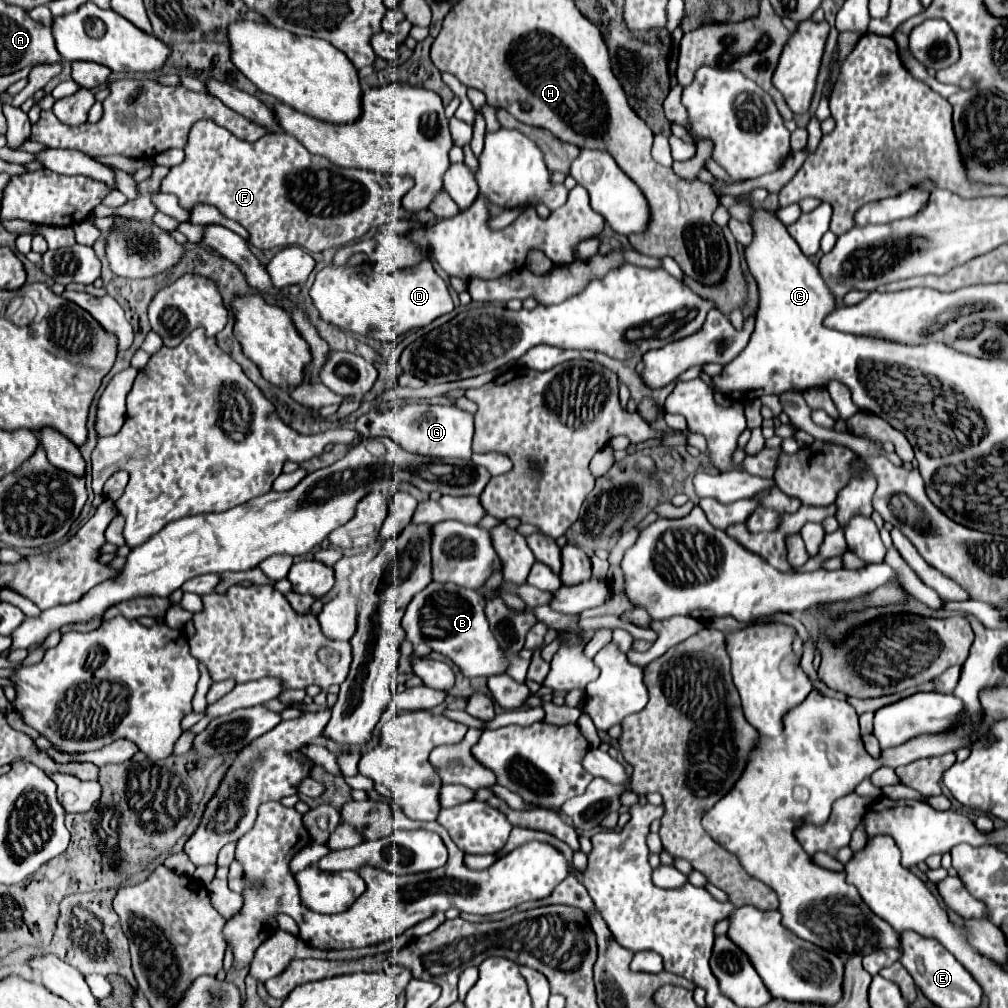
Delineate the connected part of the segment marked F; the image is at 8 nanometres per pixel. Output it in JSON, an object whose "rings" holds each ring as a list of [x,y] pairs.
{"rings":[[[200,120],[194,124],[186,148],[186,160],[170,168],[168,176],[160,180],[160,192],[174,194],[182,208],[188,210],[196,204],[210,204],[218,208],[222,216],[240,222],[250,234],[248,242],[260,250],[278,246],[284,248],[298,242],[298,246],[308,252],[322,252],[356,242],[370,228],[402,218],[402,196],[412,188],[410,178],[402,178],[402,182],[396,180],[394,188],[374,172],[340,168],[322,156],[310,154],[294,136],[286,132],[266,134],[256,142],[244,142],[212,120]]]}

